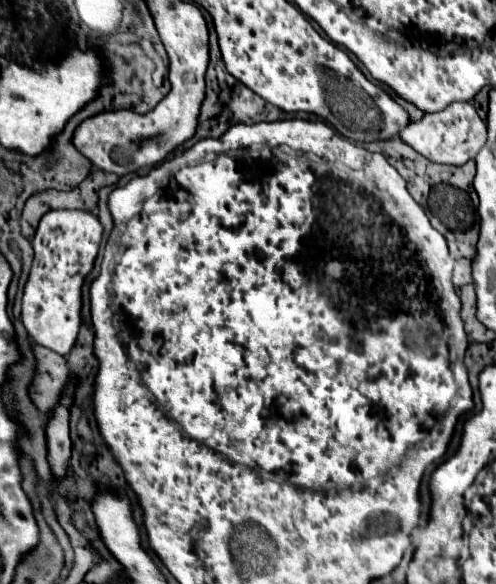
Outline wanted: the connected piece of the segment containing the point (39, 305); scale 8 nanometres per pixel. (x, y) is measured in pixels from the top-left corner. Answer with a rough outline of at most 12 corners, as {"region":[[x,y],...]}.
{"region":[[50,211],[22,297],[30,337],[68,355],[100,221]]}

